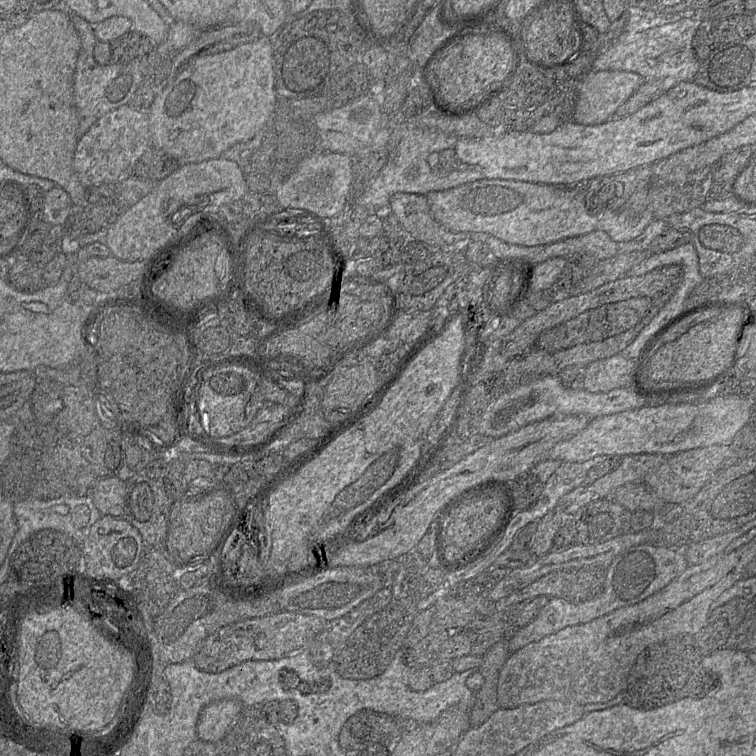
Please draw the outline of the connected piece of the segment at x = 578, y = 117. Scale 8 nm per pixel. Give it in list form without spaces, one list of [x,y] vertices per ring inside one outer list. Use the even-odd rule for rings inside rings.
[[[590,70],[578,82],[578,98],[572,120],[582,125],[602,124],[613,118],[616,110],[645,82],[634,72],[620,70]]]

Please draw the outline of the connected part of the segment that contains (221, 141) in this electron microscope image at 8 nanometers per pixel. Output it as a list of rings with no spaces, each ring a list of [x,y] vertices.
[[[262,35],[256,41],[238,45],[231,50],[197,58],[189,67],[179,74],[174,82],[167,85],[161,92],[157,92],[155,99],[148,111],[150,146],[168,152],[179,162],[180,165],[199,163],[202,161],[219,158],[225,150],[237,143],[252,139],[259,131],[261,131],[273,113],[276,103],[277,95],[275,91],[272,39]]]

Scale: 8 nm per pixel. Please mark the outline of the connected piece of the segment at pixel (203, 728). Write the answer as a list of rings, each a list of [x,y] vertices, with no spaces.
[[[223,699],[208,704],[198,718],[198,739],[207,742],[221,740],[243,709],[241,702],[235,699]]]

